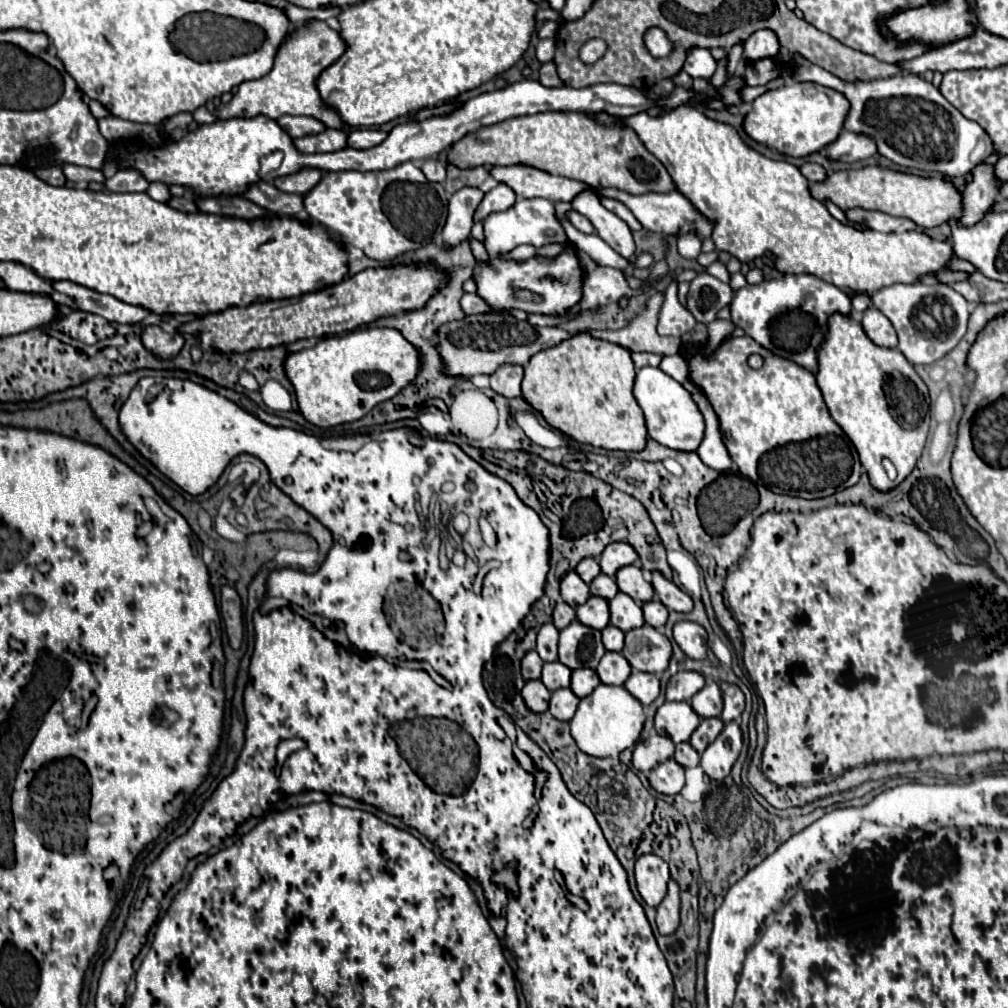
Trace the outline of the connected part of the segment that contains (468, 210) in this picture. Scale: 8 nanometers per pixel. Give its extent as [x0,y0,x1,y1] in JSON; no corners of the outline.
[442,187,484,249]

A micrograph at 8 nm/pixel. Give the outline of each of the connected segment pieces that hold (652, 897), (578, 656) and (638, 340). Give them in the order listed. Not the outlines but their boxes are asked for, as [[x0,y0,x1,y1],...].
[[634,855,670,907],[560,621,606,669],[588,293,680,355]]

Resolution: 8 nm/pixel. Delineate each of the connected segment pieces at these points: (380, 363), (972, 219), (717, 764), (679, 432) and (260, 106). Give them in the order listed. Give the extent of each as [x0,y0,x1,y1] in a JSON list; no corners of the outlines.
[[284,327,420,429],[958,165,1000,227],[700,721,742,781],[634,367,704,451],[214,19,346,129]]

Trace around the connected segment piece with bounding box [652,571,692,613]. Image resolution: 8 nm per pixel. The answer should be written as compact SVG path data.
M658 571L652 573L652 587L668 611L678 611L678 613L692 611L690 595L684 593L680 587L676 587L672 581L668 581L662 573L658 573Z

